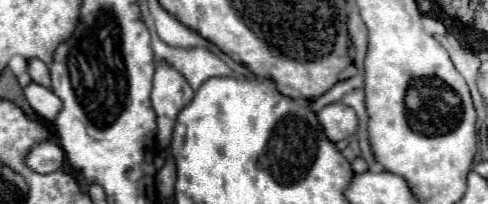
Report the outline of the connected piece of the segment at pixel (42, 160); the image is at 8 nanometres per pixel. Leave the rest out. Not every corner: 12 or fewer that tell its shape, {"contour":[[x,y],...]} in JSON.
{"contour":[[38,142],[24,164],[38,174],[64,166],[64,152],[54,142]]}

